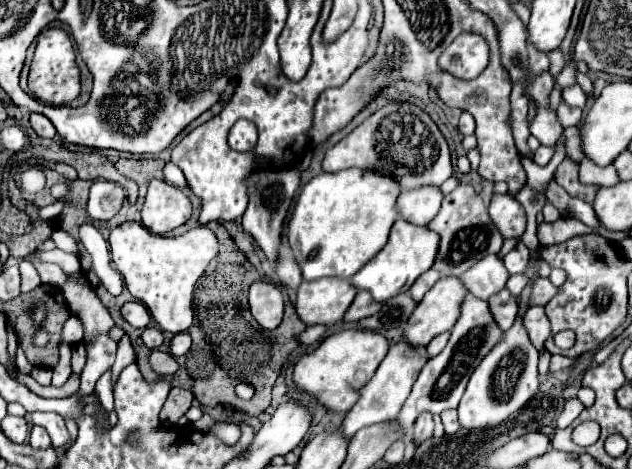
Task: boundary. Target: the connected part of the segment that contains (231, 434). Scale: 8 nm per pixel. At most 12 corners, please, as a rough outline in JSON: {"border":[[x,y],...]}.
{"border":[[217,422],[211,432],[227,444],[239,440],[239,428]]}

